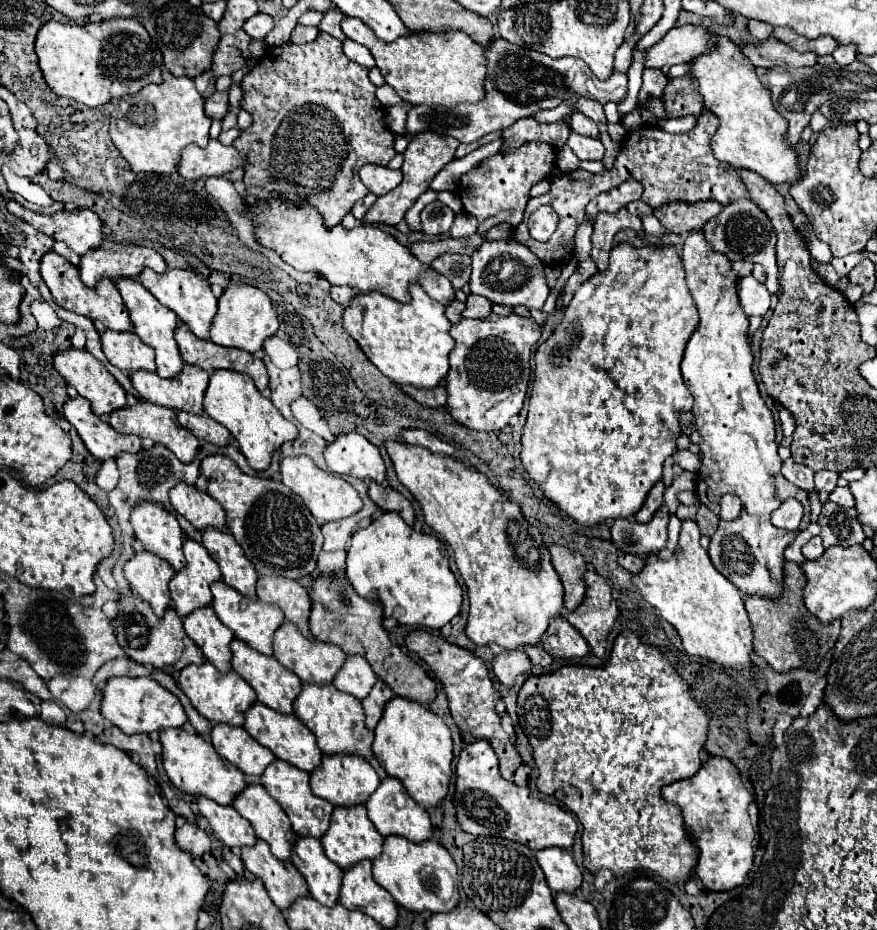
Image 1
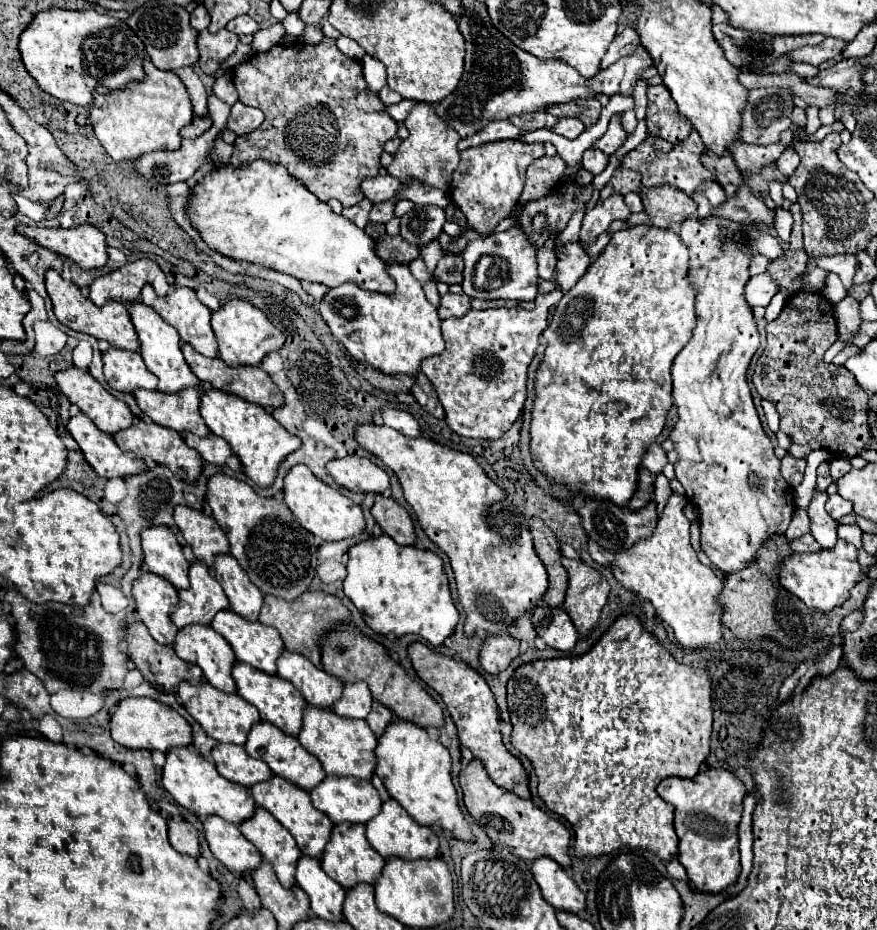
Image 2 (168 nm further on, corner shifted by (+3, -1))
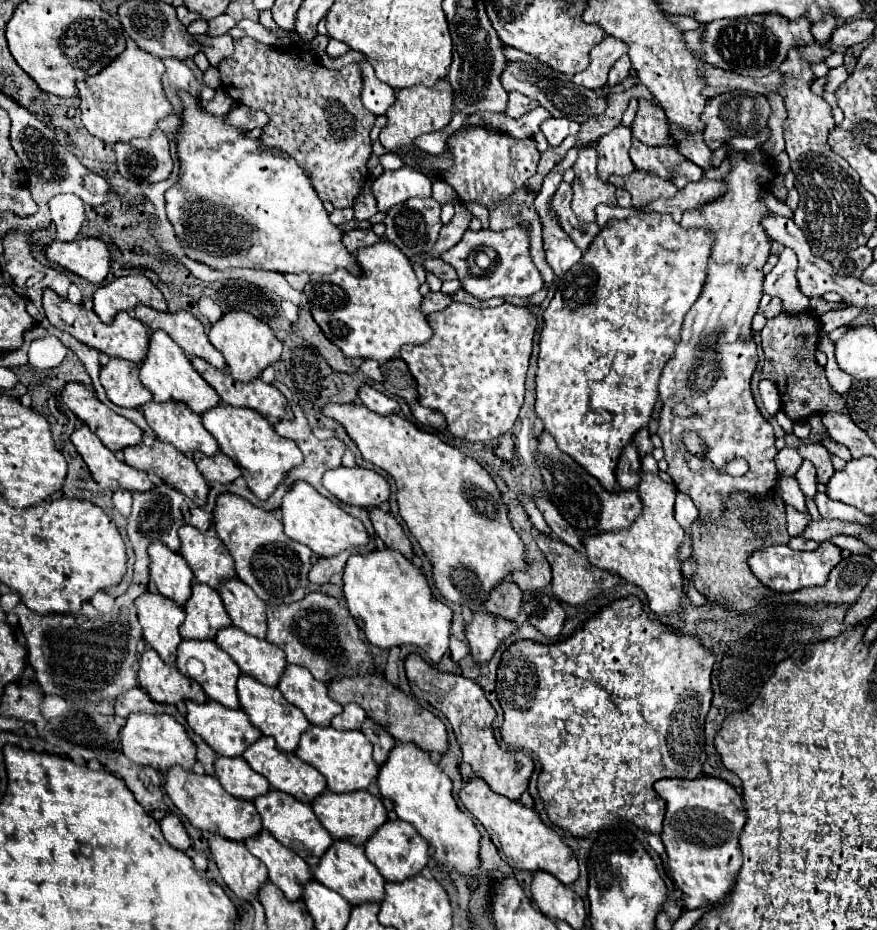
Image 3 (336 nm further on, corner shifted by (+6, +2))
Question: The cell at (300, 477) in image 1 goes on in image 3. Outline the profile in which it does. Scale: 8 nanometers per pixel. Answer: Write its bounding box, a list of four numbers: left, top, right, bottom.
[281,480,369,556]

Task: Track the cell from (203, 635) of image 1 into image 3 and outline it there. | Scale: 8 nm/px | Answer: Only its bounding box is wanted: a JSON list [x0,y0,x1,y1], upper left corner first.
[175,640,241,708]

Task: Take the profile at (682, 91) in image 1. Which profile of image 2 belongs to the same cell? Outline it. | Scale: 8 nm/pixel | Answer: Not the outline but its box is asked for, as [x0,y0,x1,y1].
[646,85,692,143]

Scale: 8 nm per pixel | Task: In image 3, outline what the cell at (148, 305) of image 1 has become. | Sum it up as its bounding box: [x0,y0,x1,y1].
[141,330,219,414]

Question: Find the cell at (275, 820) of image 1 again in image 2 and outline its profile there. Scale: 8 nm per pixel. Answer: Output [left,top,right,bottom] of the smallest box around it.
[240,809,302,889]

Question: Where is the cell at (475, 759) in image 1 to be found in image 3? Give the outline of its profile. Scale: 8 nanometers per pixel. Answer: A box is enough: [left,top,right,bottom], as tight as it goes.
[459,776,579,884]

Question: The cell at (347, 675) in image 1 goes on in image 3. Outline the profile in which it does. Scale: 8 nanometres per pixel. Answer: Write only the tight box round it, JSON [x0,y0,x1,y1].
[331,702,365,730]

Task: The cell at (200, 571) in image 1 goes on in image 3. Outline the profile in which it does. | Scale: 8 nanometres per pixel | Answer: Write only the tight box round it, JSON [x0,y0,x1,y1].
[179,582,231,640]

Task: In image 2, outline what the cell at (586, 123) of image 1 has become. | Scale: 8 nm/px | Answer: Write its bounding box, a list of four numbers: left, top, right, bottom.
[552,117,584,139]

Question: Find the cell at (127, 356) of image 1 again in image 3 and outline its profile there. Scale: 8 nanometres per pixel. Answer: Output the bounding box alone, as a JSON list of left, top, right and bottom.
[101,358,151,408]

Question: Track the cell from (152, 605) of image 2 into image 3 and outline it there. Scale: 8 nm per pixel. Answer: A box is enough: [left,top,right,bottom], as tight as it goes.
[135,590,185,662]

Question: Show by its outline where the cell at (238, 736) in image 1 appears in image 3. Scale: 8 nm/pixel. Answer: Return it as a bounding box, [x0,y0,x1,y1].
[215,756,271,800]

